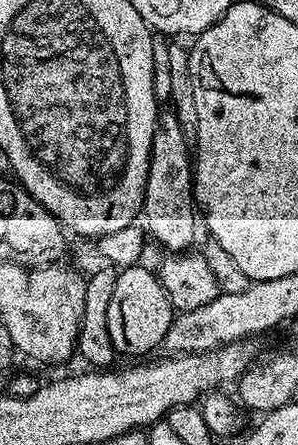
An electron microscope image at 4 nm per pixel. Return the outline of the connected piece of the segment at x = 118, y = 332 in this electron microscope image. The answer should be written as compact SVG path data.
M143 267L123 268L117 272L111 306L107 309L107 334L111 334L114 353L120 355L122 352L125 356L141 356L144 352L151 351L152 348L160 349L175 317L174 306L167 298L167 290L163 290L156 271L152 267Z

